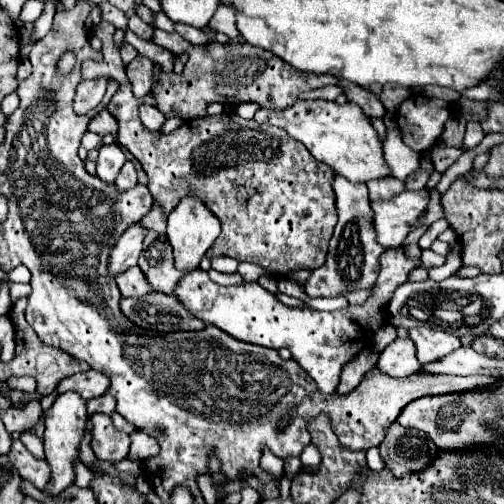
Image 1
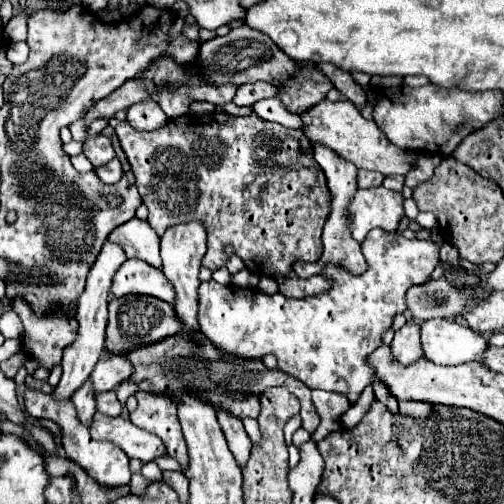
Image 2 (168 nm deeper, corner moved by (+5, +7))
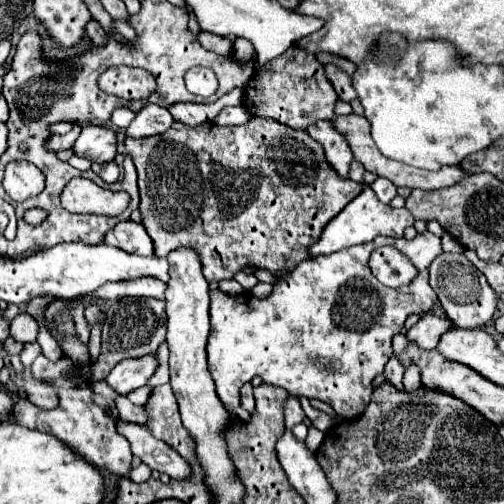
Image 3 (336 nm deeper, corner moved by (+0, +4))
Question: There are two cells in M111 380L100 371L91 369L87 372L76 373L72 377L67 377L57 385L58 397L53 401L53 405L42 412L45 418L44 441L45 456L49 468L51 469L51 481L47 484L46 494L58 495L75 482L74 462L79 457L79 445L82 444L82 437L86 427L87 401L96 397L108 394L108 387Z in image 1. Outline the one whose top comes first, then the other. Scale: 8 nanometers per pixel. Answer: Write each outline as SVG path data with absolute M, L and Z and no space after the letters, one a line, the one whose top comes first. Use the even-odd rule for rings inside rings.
M91 369L90 371L76 373L72 377L61 380L56 389L59 394L75 391L76 394L81 395L82 399L88 401L108 394L110 385L111 380L106 375Z
M67 391L59 394L53 401L53 405L42 412L42 417L45 418L45 436L42 441L44 441L46 460L51 469L51 481L47 484L46 494L52 497L75 482L74 462L79 457L79 445L82 444L86 421L89 417L86 409L87 401L82 399L81 395L76 394L75 391Z

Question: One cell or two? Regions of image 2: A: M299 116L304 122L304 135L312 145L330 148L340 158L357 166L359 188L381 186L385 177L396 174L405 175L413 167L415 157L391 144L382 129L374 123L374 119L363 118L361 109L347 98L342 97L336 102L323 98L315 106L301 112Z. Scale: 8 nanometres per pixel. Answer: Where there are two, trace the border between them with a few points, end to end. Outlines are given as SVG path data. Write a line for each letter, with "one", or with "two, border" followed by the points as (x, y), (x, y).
A: two, border (359, 169), (374, 170), (380, 172), (384, 177)

